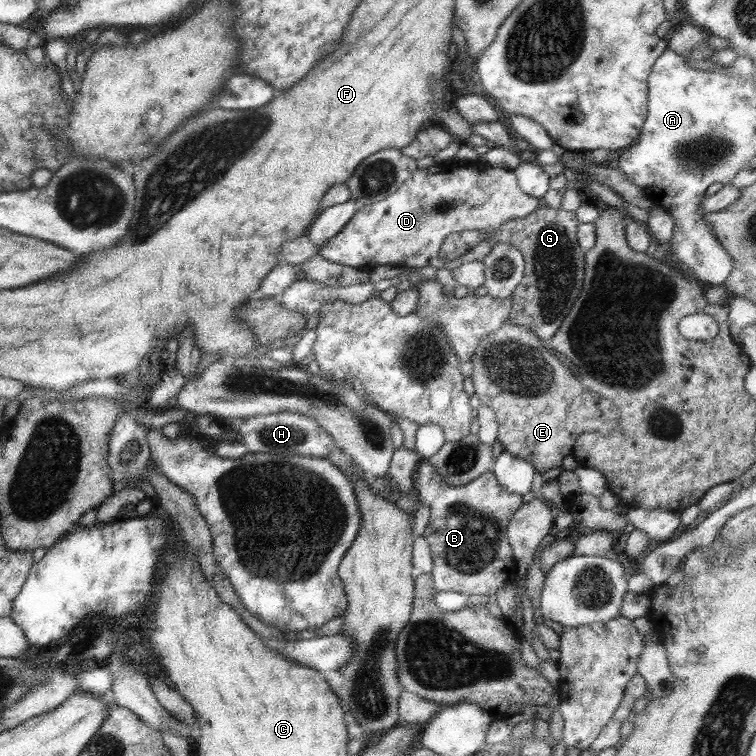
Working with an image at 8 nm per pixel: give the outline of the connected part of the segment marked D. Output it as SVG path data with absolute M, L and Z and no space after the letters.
M487 165L449 170L440 166L416 168L395 192L355 209L347 224L318 250L318 254L329 262L365 271L377 266L434 266L451 270L461 263L481 261L491 246L488 241L482 241L463 256L444 263L438 259L438 250L448 234L476 230L492 235L504 222L523 218L541 204L540 199L527 196L518 187L512 170Z

